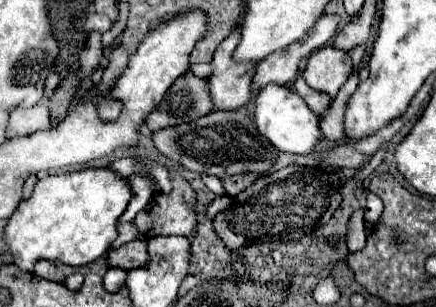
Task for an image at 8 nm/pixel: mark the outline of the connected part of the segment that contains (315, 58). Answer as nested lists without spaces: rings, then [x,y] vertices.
[[[328,45],[310,55],[302,77],[312,89],[328,93],[330,99],[334,100],[338,89],[346,83],[350,71],[352,71],[350,55]]]

